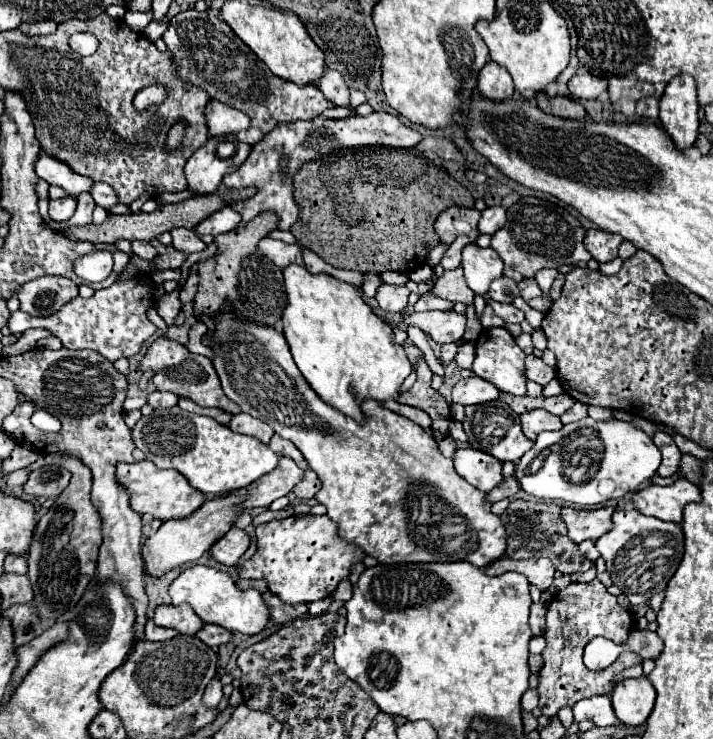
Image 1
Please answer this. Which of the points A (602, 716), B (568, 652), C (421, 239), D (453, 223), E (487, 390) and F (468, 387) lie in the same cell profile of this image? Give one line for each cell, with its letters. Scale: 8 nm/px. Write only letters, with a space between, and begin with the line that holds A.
A
B
C
D
E F

